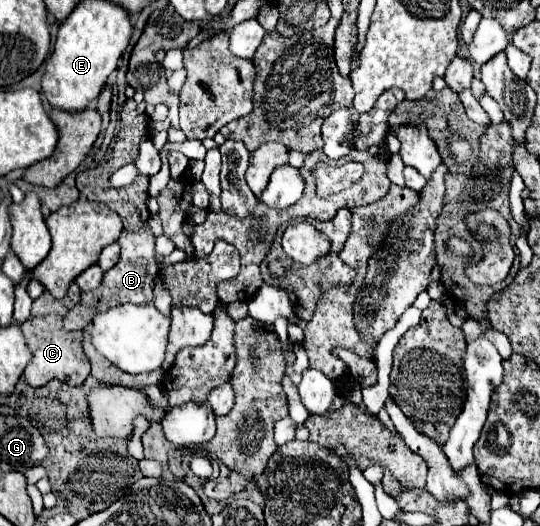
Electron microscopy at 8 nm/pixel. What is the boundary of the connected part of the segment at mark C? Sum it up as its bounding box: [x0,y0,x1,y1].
[22,283,90,387]

